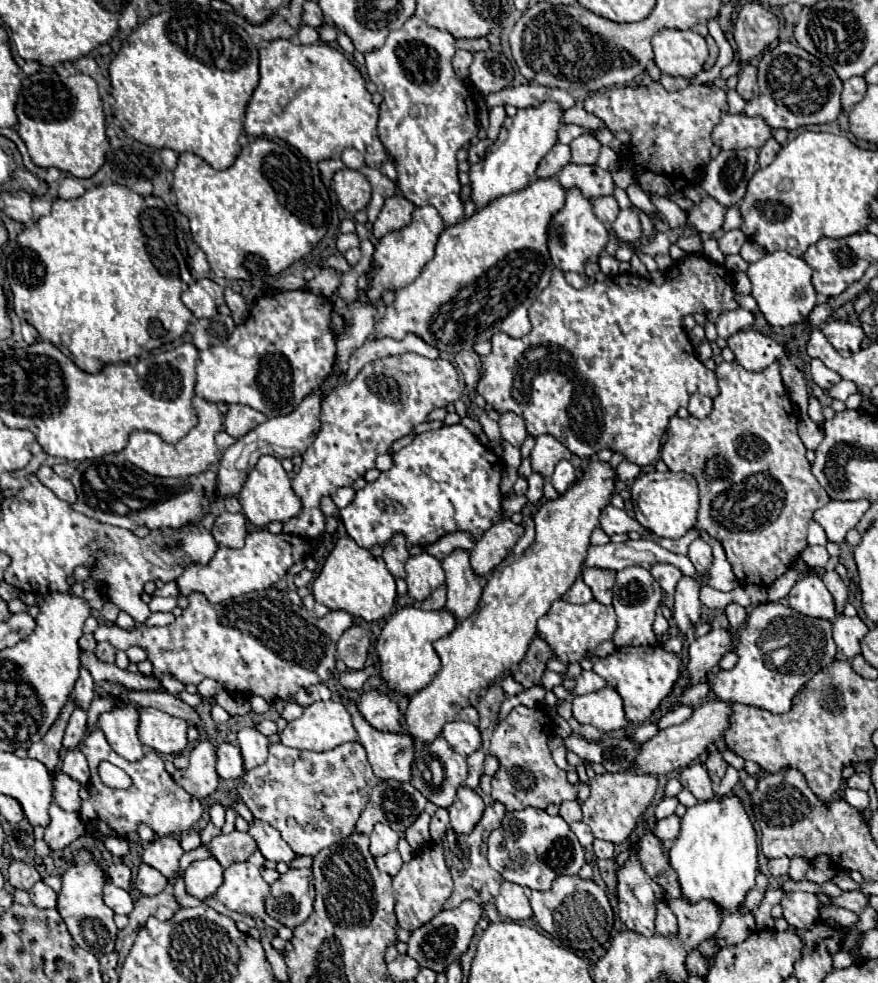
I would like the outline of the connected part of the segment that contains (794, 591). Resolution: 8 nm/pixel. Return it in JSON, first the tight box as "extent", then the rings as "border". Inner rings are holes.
{"extent":[787,576,837,620],"border":[[[803,576],[791,588],[787,600],[789,600],[789,606],[799,614],[805,614],[811,618],[825,618],[825,620],[837,618],[833,598],[819,576]]]}

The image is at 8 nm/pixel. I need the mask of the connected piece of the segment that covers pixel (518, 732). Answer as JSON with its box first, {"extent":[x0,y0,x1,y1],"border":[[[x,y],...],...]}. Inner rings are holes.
{"extent":[489,706,577,812],"border":[[[515,706],[511,714],[497,724],[491,736],[489,754],[499,760],[499,770],[493,776],[491,798],[505,804],[509,812],[523,810],[527,806],[547,808],[549,804],[561,804],[565,800],[577,800],[577,786],[567,782],[567,772],[557,768],[547,746],[549,716],[541,708]]]}

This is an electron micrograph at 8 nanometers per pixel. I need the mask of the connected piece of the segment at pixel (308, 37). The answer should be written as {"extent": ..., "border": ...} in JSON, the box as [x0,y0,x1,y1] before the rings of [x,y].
{"extent":[297,24,319,44],"border":[[[303,24],[299,30],[297,30],[297,40],[301,44],[315,44],[319,42],[319,32],[307,24]]]}

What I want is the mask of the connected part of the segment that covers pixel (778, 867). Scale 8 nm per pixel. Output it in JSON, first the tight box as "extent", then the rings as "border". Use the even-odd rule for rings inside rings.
{"extent":[769,856,789,876],"border":[[[783,856],[783,858],[771,858],[769,860],[769,872],[773,876],[785,876],[789,872],[789,858]]]}

